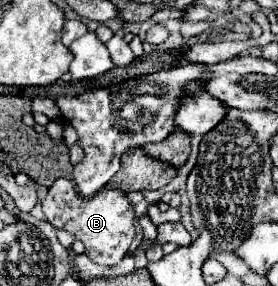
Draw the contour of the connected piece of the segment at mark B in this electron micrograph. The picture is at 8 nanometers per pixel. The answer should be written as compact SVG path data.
M58 178L56 184L48 188L46 198L42 200L42 212L54 228L66 230L76 240L84 242L86 254L94 262L104 266L118 264L128 254L128 246L132 244L136 234L134 210L126 200L124 192L118 192L118 190L100 190L98 194L86 198L72 188L70 180Z

